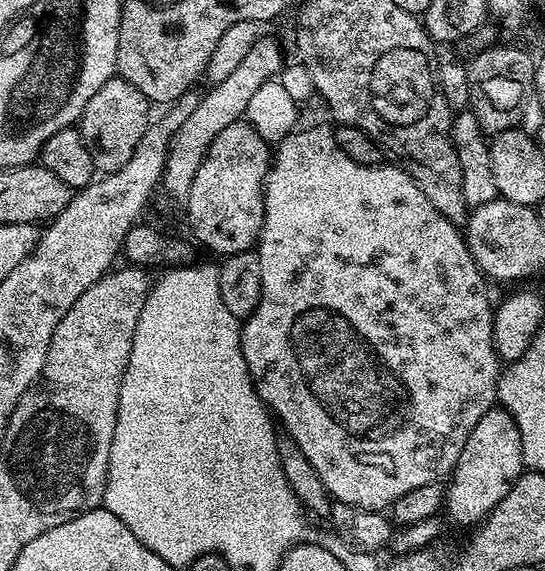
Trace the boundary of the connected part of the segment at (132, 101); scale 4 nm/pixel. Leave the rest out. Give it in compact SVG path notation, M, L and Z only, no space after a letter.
M118 77L105 81L105 85L89 97L89 105L85 105L83 110L81 130L96 172L110 173L121 169L129 157L133 157L133 149L137 149L137 141L141 141L145 133L151 110L152 104L145 93L141 93L141 89L133 89L129 81Z

